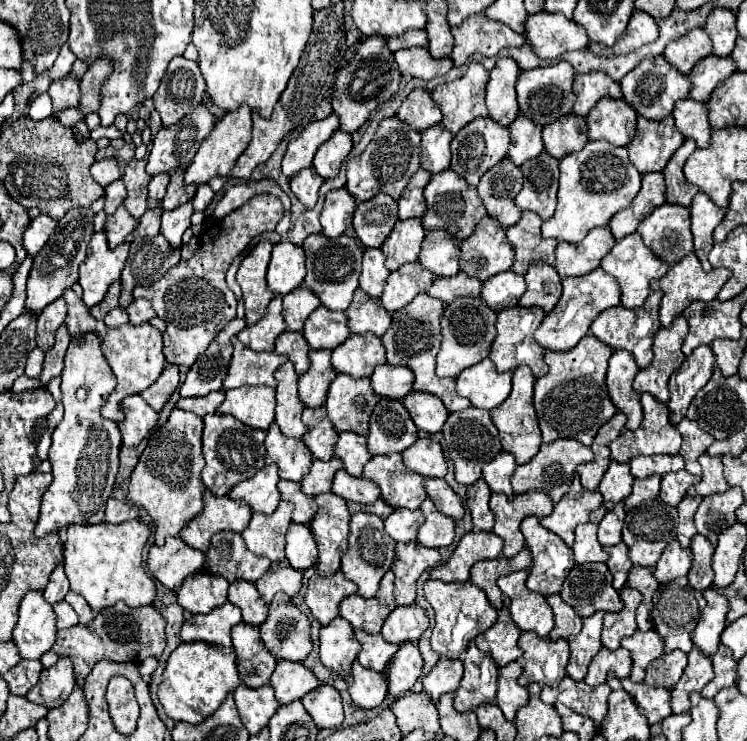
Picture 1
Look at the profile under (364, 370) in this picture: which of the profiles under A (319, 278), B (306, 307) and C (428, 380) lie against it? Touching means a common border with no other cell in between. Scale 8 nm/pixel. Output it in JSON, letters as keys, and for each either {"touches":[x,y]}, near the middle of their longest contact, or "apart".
{"A":"apart","B":"apart","C":{"touches":[384,349]}}

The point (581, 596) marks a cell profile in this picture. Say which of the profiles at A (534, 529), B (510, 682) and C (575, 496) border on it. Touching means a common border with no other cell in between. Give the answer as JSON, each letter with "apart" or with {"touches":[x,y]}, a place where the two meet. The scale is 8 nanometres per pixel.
{"A":{"touches":[565,577]},"B":"apart","C":"apart"}

